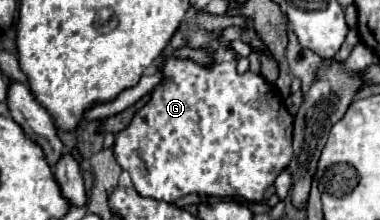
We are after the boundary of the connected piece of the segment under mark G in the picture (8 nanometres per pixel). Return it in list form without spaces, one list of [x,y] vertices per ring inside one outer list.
[[[230,27],[222,33],[214,51],[214,67],[206,69],[194,61],[170,57],[162,69],[166,81],[152,91],[150,101],[134,115],[130,125],[116,135],[114,157],[132,177],[134,189],[142,197],[172,203],[184,195],[200,193],[214,197],[234,197],[244,201],[262,201],[268,185],[292,159],[292,115],[276,95],[270,83],[260,75],[236,73],[236,57],[226,47],[238,39],[242,29]]]

